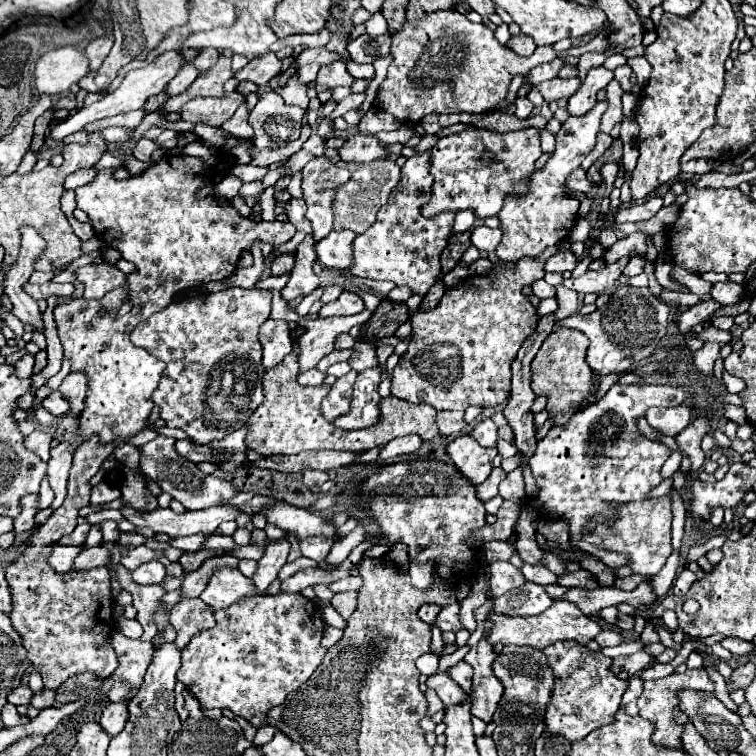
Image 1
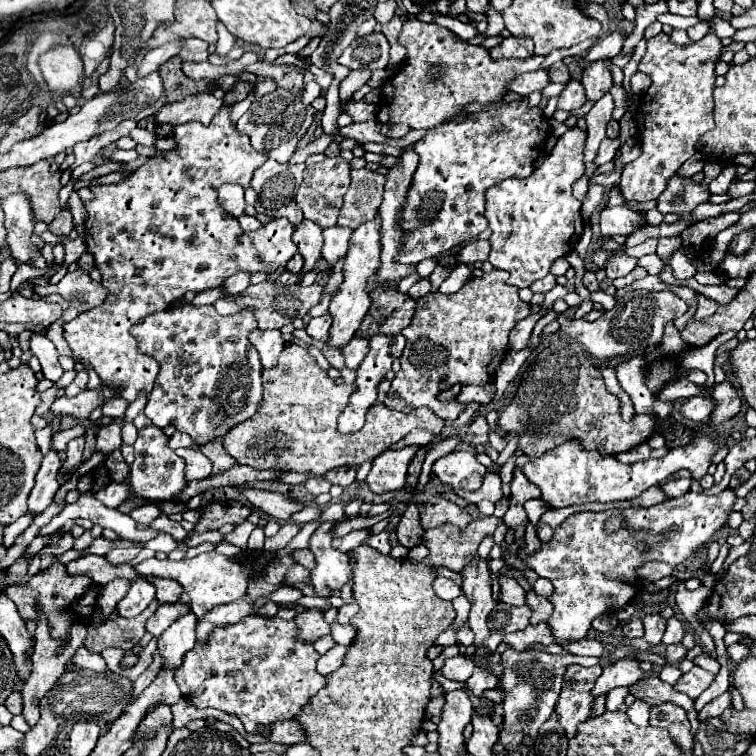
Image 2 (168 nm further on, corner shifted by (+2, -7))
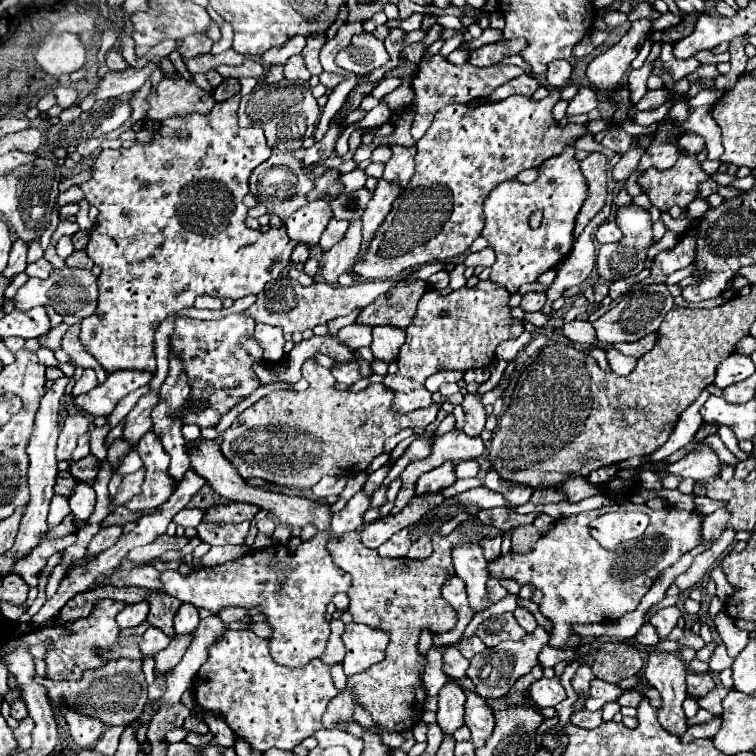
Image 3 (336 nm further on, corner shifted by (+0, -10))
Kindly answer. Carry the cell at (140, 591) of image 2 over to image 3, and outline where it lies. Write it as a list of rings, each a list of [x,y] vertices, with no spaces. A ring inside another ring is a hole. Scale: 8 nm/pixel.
[[[147,601],[131,603],[117,615],[117,623],[119,623],[121,629],[135,627],[135,625],[139,625],[139,623],[143,623],[147,619],[147,613],[149,613],[149,603]]]

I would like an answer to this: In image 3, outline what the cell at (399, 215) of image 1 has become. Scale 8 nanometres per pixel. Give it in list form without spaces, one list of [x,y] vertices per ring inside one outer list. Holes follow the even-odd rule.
[[[391,145],[391,149],[393,149],[393,157],[385,165],[383,179],[387,183],[397,185],[399,189],[405,189],[415,173],[415,147]]]

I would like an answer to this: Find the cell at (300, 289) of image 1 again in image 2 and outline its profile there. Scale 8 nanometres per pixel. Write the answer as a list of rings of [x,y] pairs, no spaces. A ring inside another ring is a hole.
[[[301,220],[295,228],[293,228],[293,242],[299,248],[299,254],[305,258],[305,266],[303,272],[313,270],[315,262],[321,258],[321,246],[323,246],[323,234],[321,234],[321,226],[311,222],[311,220]]]

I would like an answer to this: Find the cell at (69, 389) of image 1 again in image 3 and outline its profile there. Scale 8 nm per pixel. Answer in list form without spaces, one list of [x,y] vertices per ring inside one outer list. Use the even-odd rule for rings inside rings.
[[[85,369],[83,371],[83,377],[75,383],[75,387],[73,387],[73,395],[77,397],[77,395],[81,395],[81,393],[85,393],[85,391],[91,391],[93,387],[97,387],[97,377],[95,377],[95,371],[93,369]]]

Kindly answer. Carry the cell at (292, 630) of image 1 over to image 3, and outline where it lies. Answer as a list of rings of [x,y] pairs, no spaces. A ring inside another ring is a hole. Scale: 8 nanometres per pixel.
[[[229,629],[221,643],[209,647],[209,659],[193,679],[195,701],[207,711],[221,713],[227,725],[261,753],[273,747],[291,751],[321,729],[321,715],[333,695],[337,695],[337,687],[331,681],[329,665],[321,659],[299,669],[279,665],[269,655],[269,639],[257,637],[251,629]]]

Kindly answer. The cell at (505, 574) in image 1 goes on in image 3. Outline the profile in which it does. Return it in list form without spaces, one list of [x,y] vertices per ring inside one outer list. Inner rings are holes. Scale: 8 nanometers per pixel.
[[[517,607],[517,609],[513,611],[513,615],[517,617],[517,623],[521,623],[521,627],[525,627],[527,633],[533,633],[533,631],[535,631],[537,621],[535,621],[535,617],[533,617],[525,607]]]

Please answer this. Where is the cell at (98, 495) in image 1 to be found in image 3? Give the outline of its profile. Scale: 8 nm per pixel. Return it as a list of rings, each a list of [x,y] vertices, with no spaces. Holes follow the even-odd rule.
[[[139,469],[131,475],[125,475],[115,497],[113,497],[113,505],[125,505],[133,495],[137,495],[141,491],[141,483],[143,483],[143,475],[145,475],[145,469]]]

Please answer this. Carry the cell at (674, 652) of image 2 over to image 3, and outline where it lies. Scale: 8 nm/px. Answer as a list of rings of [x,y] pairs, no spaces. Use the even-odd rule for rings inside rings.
[[[685,631],[685,635],[677,641],[681,647],[691,647],[691,649],[695,649],[695,651],[699,651],[705,643],[703,643],[703,639],[699,637],[699,635],[693,635],[691,631]]]

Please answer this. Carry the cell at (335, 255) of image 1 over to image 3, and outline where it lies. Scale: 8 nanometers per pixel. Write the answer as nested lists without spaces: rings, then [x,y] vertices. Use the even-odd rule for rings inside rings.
[[[333,217],[333,219],[329,221],[329,225],[327,225],[327,229],[325,229],[323,235],[321,235],[319,247],[321,247],[323,251],[329,251],[333,245],[337,245],[337,243],[343,239],[343,235],[347,233],[347,227],[349,227],[349,223],[339,221],[339,219]]]

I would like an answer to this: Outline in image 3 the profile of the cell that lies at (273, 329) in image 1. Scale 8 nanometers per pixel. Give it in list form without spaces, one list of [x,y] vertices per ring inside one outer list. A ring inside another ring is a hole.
[[[257,325],[255,327],[255,339],[263,349],[263,359],[269,363],[279,363],[283,359],[283,345],[285,337],[279,327],[269,327],[269,325]]]

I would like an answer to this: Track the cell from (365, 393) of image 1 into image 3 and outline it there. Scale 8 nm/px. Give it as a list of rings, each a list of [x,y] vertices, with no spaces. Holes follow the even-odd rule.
[[[373,327],[373,343],[371,351],[377,361],[393,363],[397,361],[397,353],[405,343],[405,331],[397,327]]]

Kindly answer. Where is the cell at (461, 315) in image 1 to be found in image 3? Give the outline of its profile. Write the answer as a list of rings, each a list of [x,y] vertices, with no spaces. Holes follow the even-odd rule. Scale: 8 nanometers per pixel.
[[[479,281],[475,287],[461,287],[459,291],[453,291],[449,295],[437,295],[437,293],[425,293],[419,301],[417,315],[413,317],[413,323],[405,329],[407,339],[399,351],[397,365],[399,371],[395,375],[385,375],[383,385],[393,391],[393,411],[395,413],[411,413],[415,409],[425,409],[433,405],[431,393],[425,389],[425,379],[439,371],[469,371],[477,367],[487,367],[491,359],[495,359],[495,349],[499,343],[519,337],[525,327],[523,319],[515,319],[511,315],[509,307],[509,291],[493,281]]]

